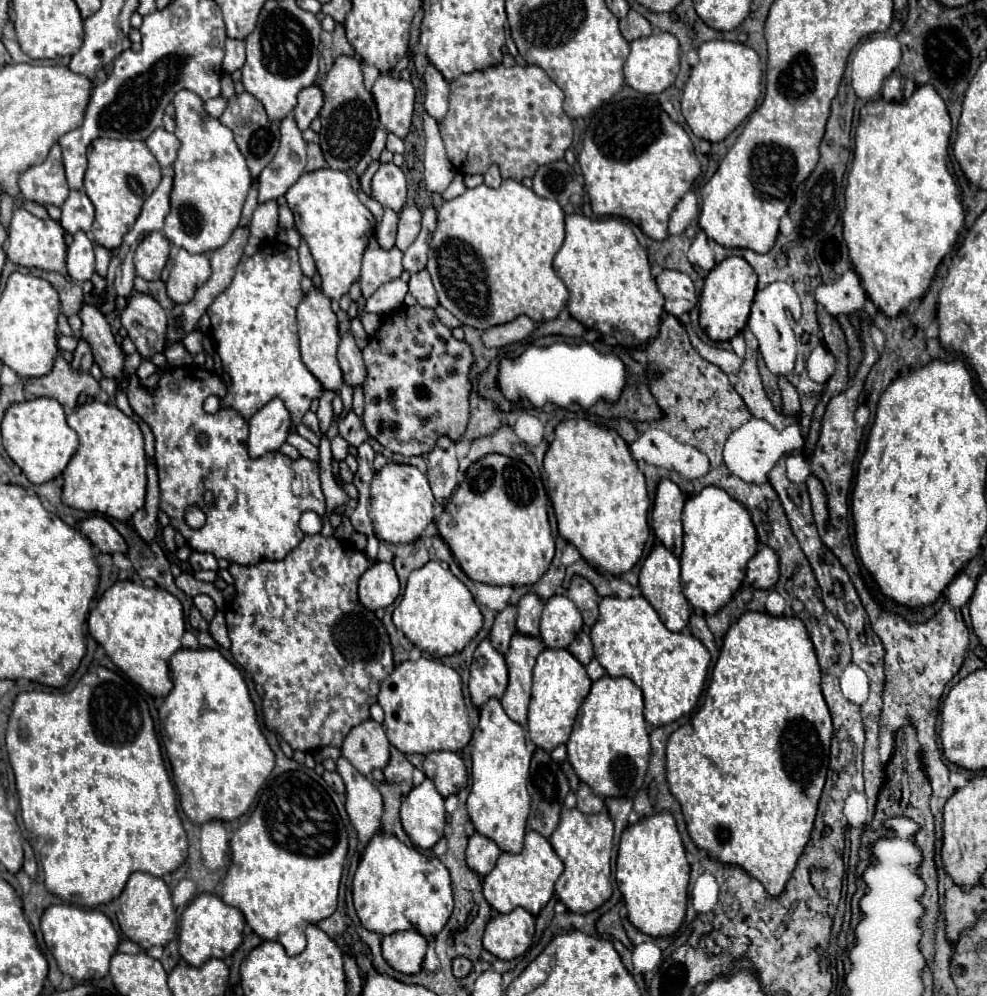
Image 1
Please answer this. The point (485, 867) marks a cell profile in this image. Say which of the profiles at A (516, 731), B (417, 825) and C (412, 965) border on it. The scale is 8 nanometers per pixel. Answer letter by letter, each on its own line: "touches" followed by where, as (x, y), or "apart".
A: touches (490, 839)
B: apart
C: apart

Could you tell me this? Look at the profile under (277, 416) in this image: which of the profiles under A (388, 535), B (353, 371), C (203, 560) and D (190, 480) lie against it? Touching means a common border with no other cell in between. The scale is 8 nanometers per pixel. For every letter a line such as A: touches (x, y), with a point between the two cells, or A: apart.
A: apart
B: apart
C: apart
D: touches (247, 447)

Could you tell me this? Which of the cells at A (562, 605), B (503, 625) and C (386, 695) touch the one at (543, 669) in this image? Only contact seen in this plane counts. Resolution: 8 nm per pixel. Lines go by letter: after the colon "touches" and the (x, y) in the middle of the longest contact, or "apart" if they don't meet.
A: touches (555, 648)
B: apart
C: apart

